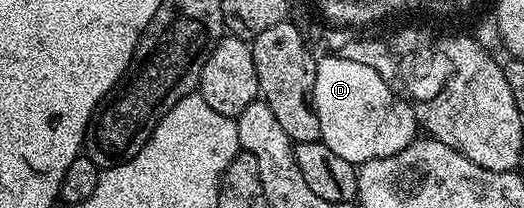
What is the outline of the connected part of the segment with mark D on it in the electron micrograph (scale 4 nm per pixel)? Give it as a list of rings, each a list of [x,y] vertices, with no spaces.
[[[325,54],[317,60],[315,74],[317,79],[317,109],[315,114],[319,118],[321,143],[339,154],[347,162],[358,166],[371,162],[375,158],[387,158],[403,150],[418,135],[419,125],[413,113],[413,104],[410,101],[400,100],[393,91],[394,85],[383,82],[371,66],[362,66],[359,62],[351,62],[340,54]]]

